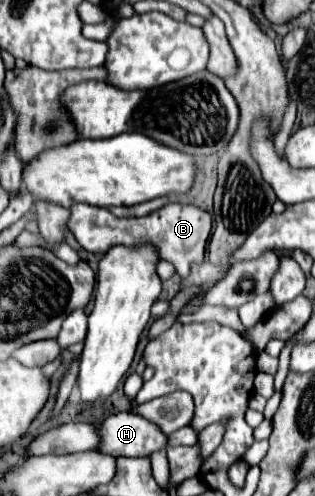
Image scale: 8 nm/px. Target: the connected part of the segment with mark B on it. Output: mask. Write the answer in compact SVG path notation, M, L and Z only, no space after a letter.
M81 203L71 207L71 219L69 219L69 229L85 251L105 253L113 245L139 245L151 241L159 249L159 257L175 265L179 277L187 277L193 263L203 263L211 225L213 219L207 211L195 205L181 205L181 203L167 203L163 209L157 209L155 213L149 213L147 217L139 219L115 217L109 209Z

